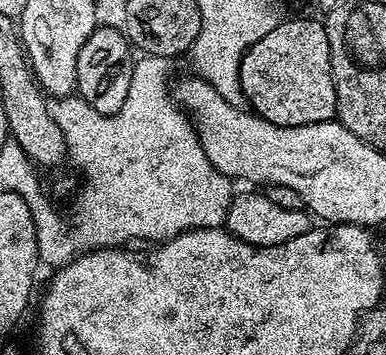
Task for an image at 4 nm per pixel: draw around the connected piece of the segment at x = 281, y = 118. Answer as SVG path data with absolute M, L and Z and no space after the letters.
M284 18L241 57L239 89L250 110L278 127L332 122L337 93L326 26L315 19Z

